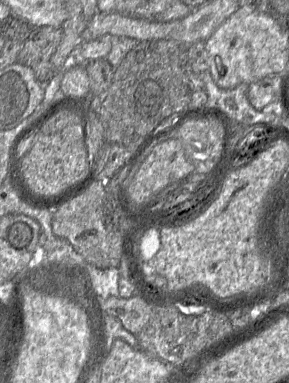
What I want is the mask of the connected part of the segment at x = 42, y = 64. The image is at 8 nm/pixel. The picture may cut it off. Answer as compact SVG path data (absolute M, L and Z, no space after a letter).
M35 27L17 57L17 63L30 67L37 80L45 84L54 75L52 55L55 53L63 37L62 27Z

